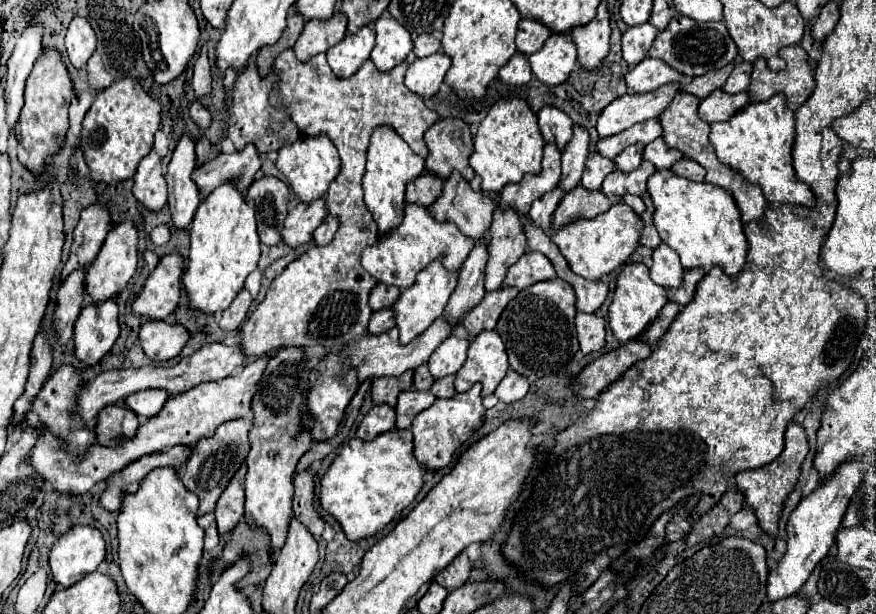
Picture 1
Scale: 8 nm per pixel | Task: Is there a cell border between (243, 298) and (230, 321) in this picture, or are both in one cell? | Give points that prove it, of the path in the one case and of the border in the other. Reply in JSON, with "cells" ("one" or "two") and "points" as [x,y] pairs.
{"cells":"one","points":[[232,321]]}

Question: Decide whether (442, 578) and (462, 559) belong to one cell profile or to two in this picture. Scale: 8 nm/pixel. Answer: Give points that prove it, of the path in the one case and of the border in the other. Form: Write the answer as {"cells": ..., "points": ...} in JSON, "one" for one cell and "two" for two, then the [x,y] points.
{"cells":"one","points":[[455,580]]}

